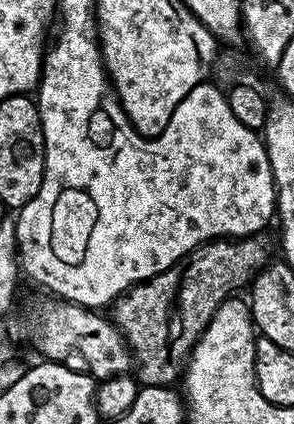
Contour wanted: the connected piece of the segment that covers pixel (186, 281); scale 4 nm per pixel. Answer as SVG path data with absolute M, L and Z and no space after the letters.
M253 236L206 242L190 251L183 260L166 272L158 272L158 276L144 279L117 297L120 299L113 304L110 317L112 323L120 329L120 334L124 337L124 342L128 345L128 350L138 367L134 377L140 386L172 386L181 381L196 341L204 335L204 330L210 324L214 312L218 312L220 305L240 292L243 286L245 289L256 277L256 273L268 265L270 261L268 246L264 242L259 242L260 240L259 237Z

